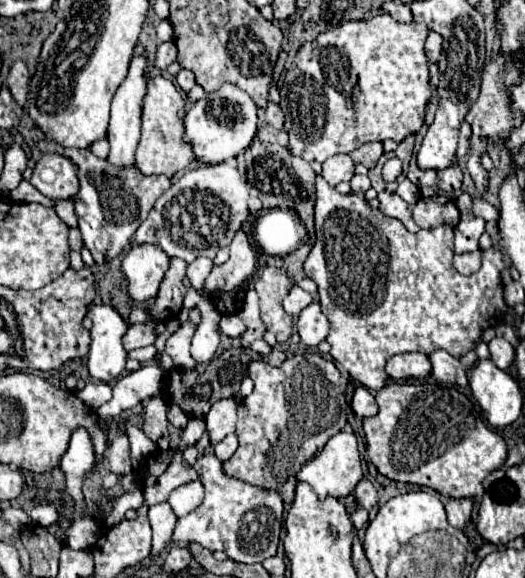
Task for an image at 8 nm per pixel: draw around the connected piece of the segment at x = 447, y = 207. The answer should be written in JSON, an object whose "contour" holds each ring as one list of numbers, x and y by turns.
{"contour":[[437,194,433,198,421,198,415,204,413,220,425,230,437,226,455,226,459,222,459,210,451,198]]}

